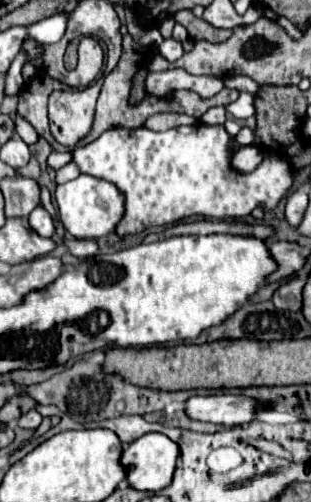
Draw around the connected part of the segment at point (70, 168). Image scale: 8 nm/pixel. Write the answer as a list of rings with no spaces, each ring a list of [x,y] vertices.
[[[67,163],[63,165],[61,169],[57,169],[57,175],[55,175],[55,183],[67,183],[71,179],[75,179],[79,175],[79,167],[75,163]]]

